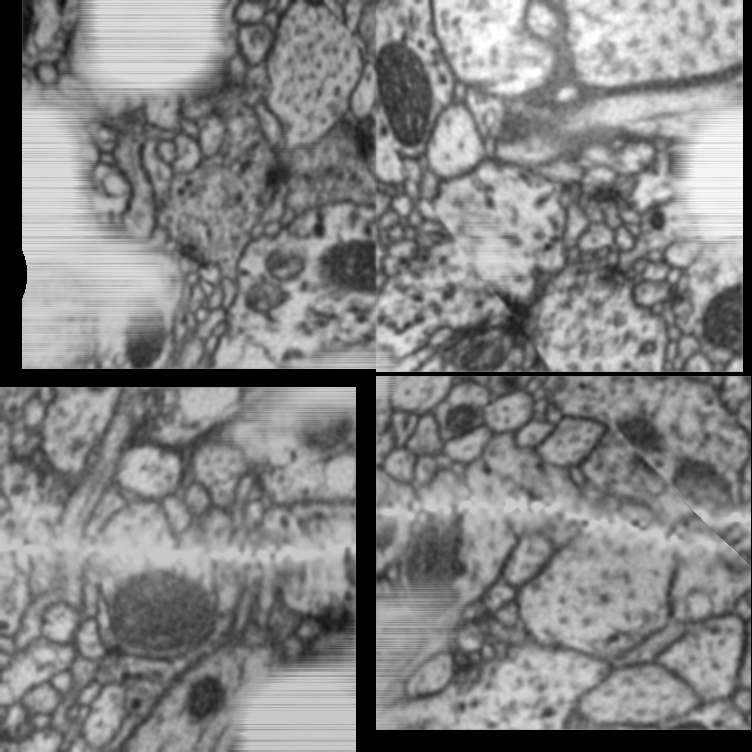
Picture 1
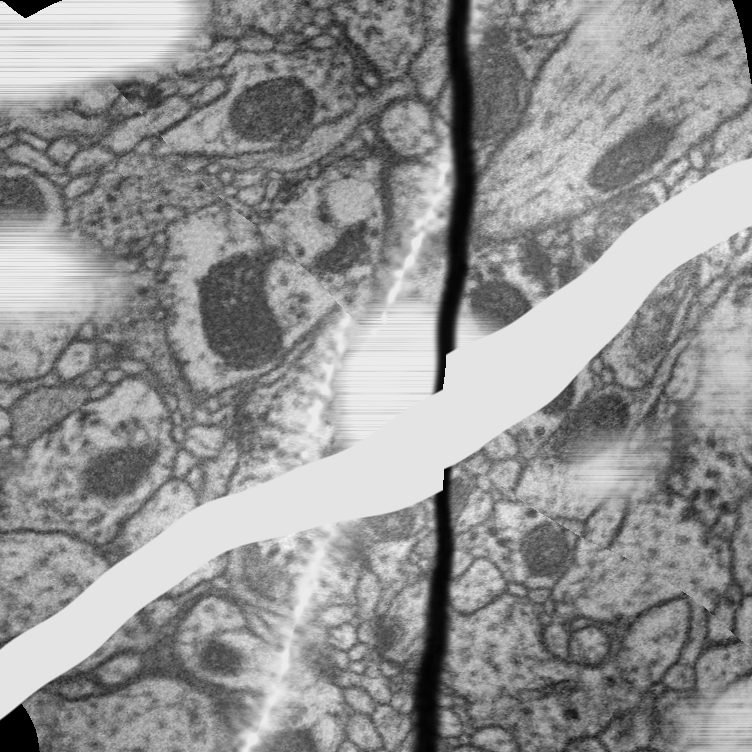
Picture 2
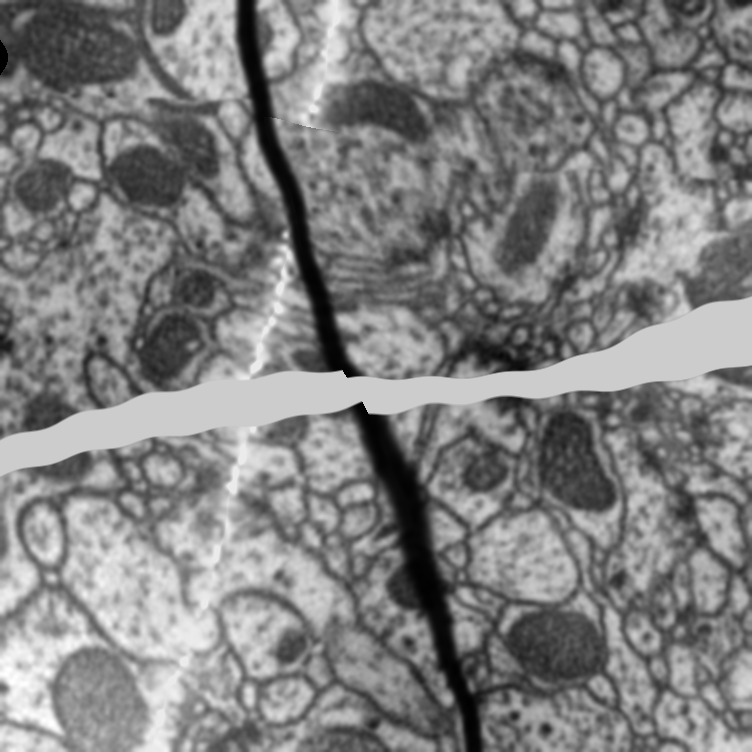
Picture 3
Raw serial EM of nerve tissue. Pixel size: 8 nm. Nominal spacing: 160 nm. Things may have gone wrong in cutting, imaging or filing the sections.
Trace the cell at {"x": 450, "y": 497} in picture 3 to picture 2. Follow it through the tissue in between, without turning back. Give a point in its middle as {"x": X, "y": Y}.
{"x": 405, "y": 125}

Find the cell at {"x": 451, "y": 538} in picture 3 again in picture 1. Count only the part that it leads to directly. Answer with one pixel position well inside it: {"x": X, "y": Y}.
{"x": 221, "y": 465}

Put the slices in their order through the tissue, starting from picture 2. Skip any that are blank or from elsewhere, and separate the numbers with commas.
2, 1, 3

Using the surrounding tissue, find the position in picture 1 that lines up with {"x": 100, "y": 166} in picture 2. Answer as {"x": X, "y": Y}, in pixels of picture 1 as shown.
{"x": 178, "y": 181}

